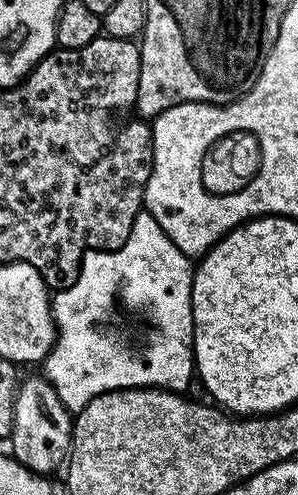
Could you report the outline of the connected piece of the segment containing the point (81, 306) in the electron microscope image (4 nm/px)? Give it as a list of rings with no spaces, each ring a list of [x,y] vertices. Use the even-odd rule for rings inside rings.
[[[146,209],[139,211],[134,220],[133,230],[129,233],[129,239],[119,249],[93,249],[83,256],[83,262],[79,268],[77,279],[67,289],[60,289],[54,294],[51,302],[51,312],[55,318],[57,336],[55,345],[45,358],[45,376],[51,382],[51,386],[57,391],[61,403],[78,411],[84,409],[97,395],[105,395],[109,391],[132,388],[133,383],[139,387],[151,387],[156,389],[170,389],[173,393],[183,393],[191,377],[196,376],[194,350],[194,325],[192,323],[192,281],[195,278],[195,268],[192,258],[184,255],[161,231],[161,223],[153,219],[153,215]],[[163,269],[171,269],[171,273],[183,273],[183,281],[187,281],[187,301],[179,305],[179,301],[171,304],[170,308],[161,317],[164,328],[168,332],[174,331],[175,337],[172,345],[154,344],[141,341],[139,331],[131,329],[113,329],[107,337],[93,335],[93,329],[89,327],[93,323],[93,315],[103,309],[107,315],[111,315],[115,321],[124,312],[124,307],[131,311],[138,311],[146,303],[148,307],[161,307],[159,304],[159,281],[167,277]]]

